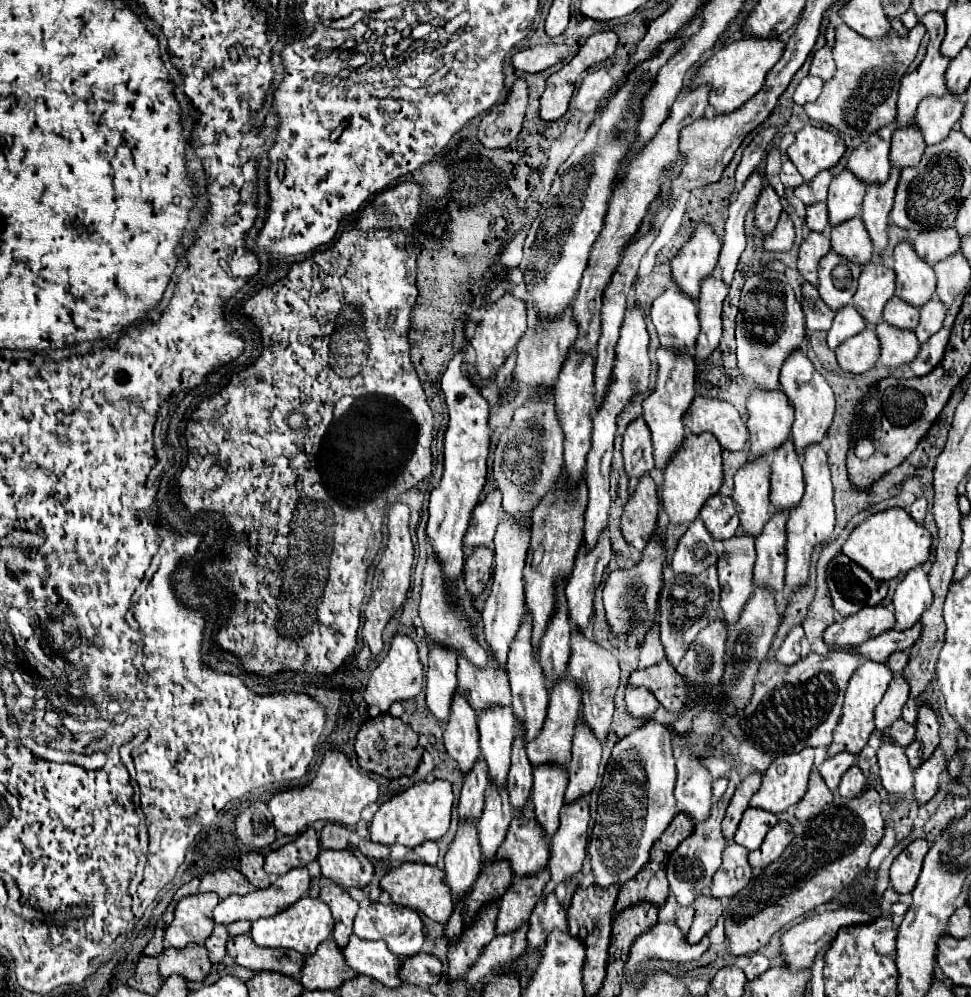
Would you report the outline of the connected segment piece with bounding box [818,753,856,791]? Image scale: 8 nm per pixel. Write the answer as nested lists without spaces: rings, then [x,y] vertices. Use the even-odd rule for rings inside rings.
[[[842,753],[842,755],[834,755],[834,757],[828,757],[822,765],[820,765],[820,775],[822,779],[826,781],[826,785],[836,791],[838,789],[838,783],[840,783],[840,777],[854,765],[856,761],[856,755],[848,755],[848,753]]]

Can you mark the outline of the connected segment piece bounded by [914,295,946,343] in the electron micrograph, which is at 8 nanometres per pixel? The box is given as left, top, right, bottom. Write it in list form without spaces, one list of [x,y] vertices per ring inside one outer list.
[[[934,295],[932,301],[928,301],[926,305],[920,307],[920,323],[918,323],[918,327],[914,329],[918,341],[920,341],[920,343],[928,341],[928,339],[942,327],[944,317],[946,317],[946,309],[944,309],[944,305],[940,305],[938,297]]]

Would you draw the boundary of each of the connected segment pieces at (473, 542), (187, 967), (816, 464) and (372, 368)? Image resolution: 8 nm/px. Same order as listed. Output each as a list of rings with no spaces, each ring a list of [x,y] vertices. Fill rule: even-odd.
[[[490,491],[474,509],[468,533],[464,537],[464,545],[468,547],[482,547],[492,543],[496,525],[500,521],[500,507],[502,507],[502,493]]]
[[[192,945],[184,949],[166,947],[160,953],[158,961],[160,961],[160,975],[164,979],[170,977],[172,973],[178,973],[188,981],[204,981],[212,967],[208,951],[202,945]]]
[[[820,443],[808,445],[804,449],[804,479],[806,479],[806,493],[802,501],[790,509],[786,533],[788,533],[788,543],[786,543],[786,553],[788,553],[788,563],[786,563],[786,587],[790,591],[796,591],[802,583],[808,581],[808,571],[810,571],[810,557],[814,551],[814,545],[826,541],[832,531],[834,531],[834,503],[832,503],[832,483],[830,483],[830,469],[826,461],[826,451],[822,449]]]
[[[400,183],[396,187],[390,187],[382,193],[378,193],[350,221],[350,227],[356,229],[358,233],[350,233],[350,229],[348,231],[344,229],[340,233],[338,241],[334,243],[334,247],[330,245],[326,251],[318,251],[310,259],[296,263],[282,281],[278,281],[272,287],[264,287],[262,291],[258,291],[250,299],[244,313],[248,317],[252,317],[262,331],[262,345],[264,345],[262,357],[250,369],[234,375],[232,381],[220,391],[218,397],[214,397],[210,401],[202,401],[186,427],[186,441],[188,441],[190,455],[188,455],[188,463],[182,471],[182,475],[178,477],[180,499],[190,509],[190,513],[196,513],[200,509],[218,511],[226,517],[228,525],[232,527],[232,537],[226,543],[226,559],[216,559],[214,565],[206,565],[204,575],[210,579],[216,579],[222,587],[226,587],[228,591],[232,591],[236,595],[234,617],[230,617],[226,627],[220,629],[216,641],[222,649],[232,651],[242,661],[242,665],[248,673],[272,675],[276,671],[292,669],[292,671],[306,671],[312,675],[330,675],[346,661],[348,655],[354,653],[361,624],[362,601],[366,600],[364,604],[366,608],[371,594],[375,567],[379,563],[388,541],[387,520],[388,511],[394,505],[392,501],[402,491],[412,489],[420,481],[424,481],[432,471],[430,447],[432,447],[434,415],[432,415],[432,409],[430,409],[428,399],[424,395],[422,383],[416,375],[416,369],[410,361],[410,343],[408,343],[410,313],[412,313],[412,307],[414,307],[416,297],[418,297],[416,251],[414,251],[414,243],[412,243],[412,229],[414,229],[414,221],[418,217],[418,209],[420,209],[420,191],[422,191],[420,185],[416,185],[416,183]],[[344,395],[350,395],[356,401],[354,401],[354,409],[348,411],[346,423],[338,423],[338,419],[332,419],[332,411],[334,411],[334,403]],[[290,411],[300,411],[308,417],[306,429],[290,429],[290,425],[286,421]]]

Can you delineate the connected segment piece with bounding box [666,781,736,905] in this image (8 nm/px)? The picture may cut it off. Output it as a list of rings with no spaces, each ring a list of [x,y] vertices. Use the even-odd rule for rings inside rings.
[[[730,781],[730,787],[726,789],[726,793],[714,801],[712,809],[710,809],[710,815],[706,821],[700,821],[696,823],[696,829],[694,833],[684,839],[674,851],[672,851],[672,857],[668,859],[668,885],[670,885],[670,893],[676,897],[678,903],[694,903],[694,899],[698,895],[702,895],[702,889],[704,887],[710,887],[712,883],[712,875],[718,871],[720,863],[722,863],[722,851],[726,847],[726,841],[724,841],[724,833],[722,833],[722,819],[724,819],[724,813],[728,809],[728,803],[734,795],[734,789],[736,785]]]

